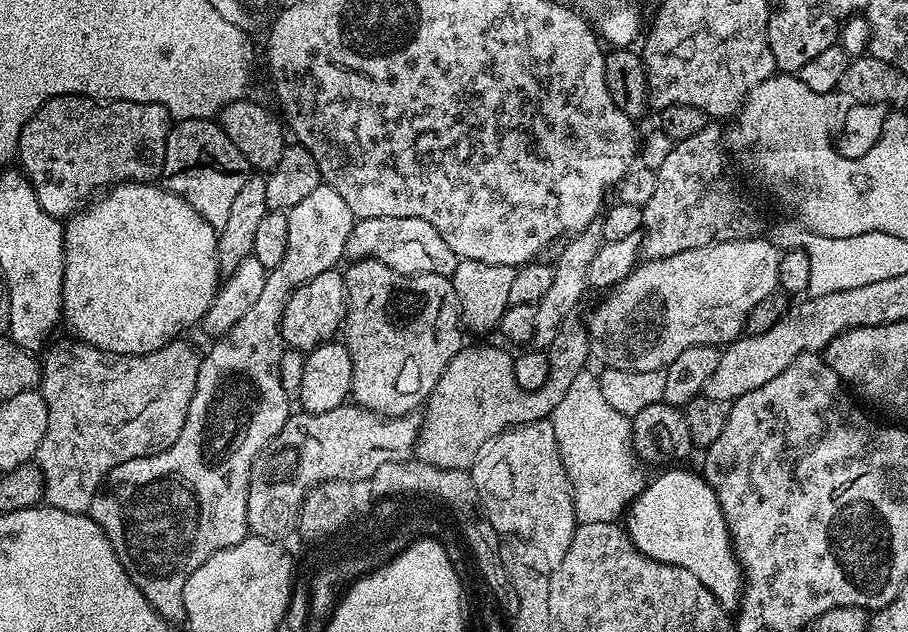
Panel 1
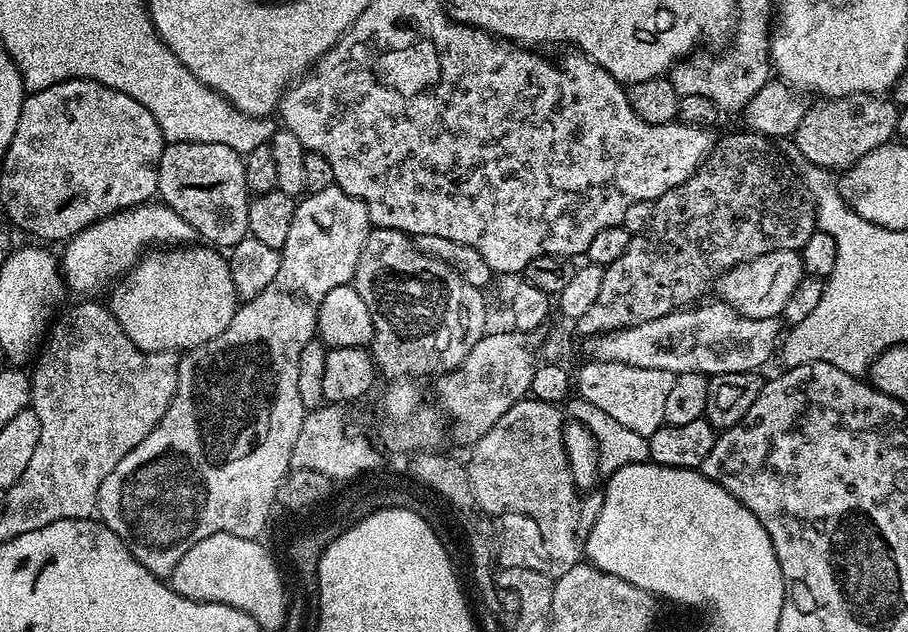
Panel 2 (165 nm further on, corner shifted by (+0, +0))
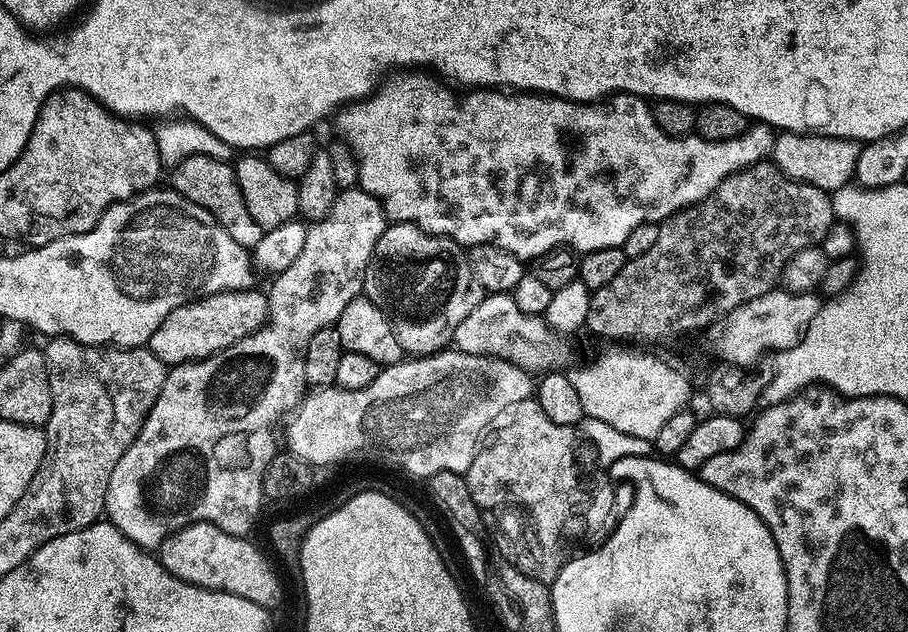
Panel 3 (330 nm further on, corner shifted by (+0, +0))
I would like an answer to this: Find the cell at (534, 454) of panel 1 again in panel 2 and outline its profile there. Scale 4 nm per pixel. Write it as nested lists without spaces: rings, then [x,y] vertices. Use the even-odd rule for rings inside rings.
[[[535,398],[519,400],[510,406],[510,410],[506,410],[506,414],[502,414],[502,418],[498,418],[498,422],[494,422],[494,426],[481,440],[471,445],[472,457],[466,460],[475,507],[492,516],[513,512],[516,516],[532,520],[531,527],[537,537],[548,548],[548,552],[552,552],[552,564],[546,571],[553,578],[581,563],[590,527],[589,517],[584,517],[584,504],[576,493],[576,480],[572,477],[572,464],[568,461],[568,448],[564,445],[564,420],[565,413],[557,405]]]

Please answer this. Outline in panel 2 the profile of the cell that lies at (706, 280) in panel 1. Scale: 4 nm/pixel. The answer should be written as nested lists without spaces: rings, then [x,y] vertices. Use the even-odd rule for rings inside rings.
[[[774,250],[774,254],[762,254],[748,264],[739,264],[723,272],[717,278],[714,292],[723,303],[736,309],[738,314],[755,320],[775,320],[781,315],[787,299],[794,292],[794,286],[805,277],[799,252]]]

